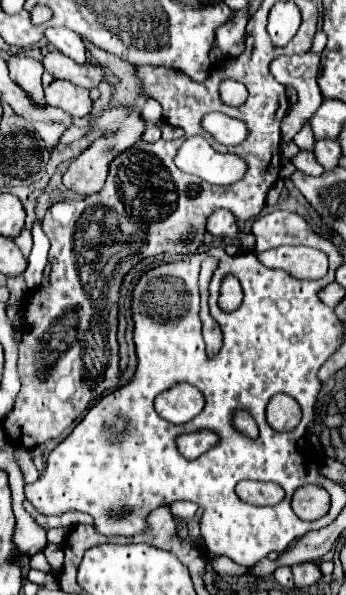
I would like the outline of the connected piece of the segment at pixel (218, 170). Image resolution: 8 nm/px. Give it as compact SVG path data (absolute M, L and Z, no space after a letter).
M203 136L187 138L175 154L175 164L209 184L231 186L245 174L245 162L233 154L219 154Z

